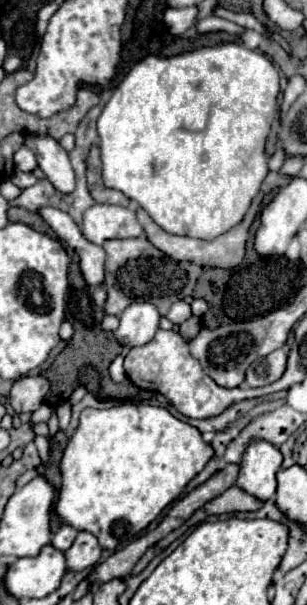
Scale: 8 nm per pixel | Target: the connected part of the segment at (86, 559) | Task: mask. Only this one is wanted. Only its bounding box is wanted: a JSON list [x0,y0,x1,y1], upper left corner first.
[65,531,101,571]

